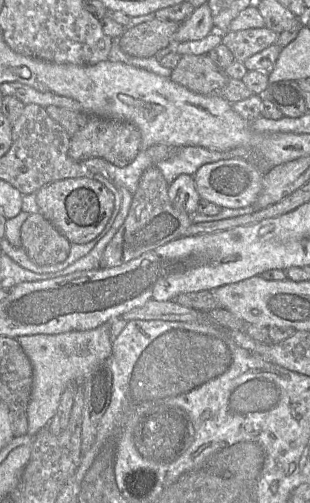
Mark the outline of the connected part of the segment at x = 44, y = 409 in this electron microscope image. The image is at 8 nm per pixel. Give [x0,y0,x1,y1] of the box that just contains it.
[16,323,113,437]

